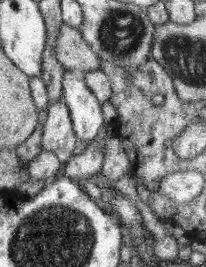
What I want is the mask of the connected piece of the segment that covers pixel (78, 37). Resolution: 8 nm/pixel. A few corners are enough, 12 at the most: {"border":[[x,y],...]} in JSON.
{"border":[[62,25],[54,58],[64,70],[100,70],[79,28]]}

